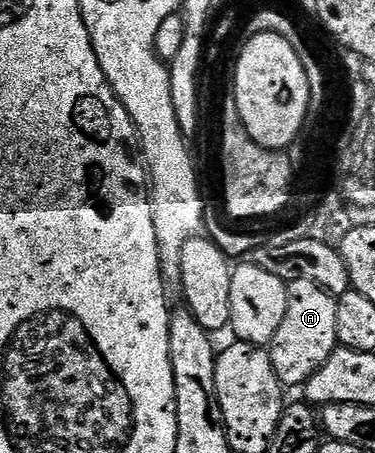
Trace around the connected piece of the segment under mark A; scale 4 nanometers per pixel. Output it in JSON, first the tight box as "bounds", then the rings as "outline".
{"bounds":[268,280,339,387],"outline":[[[296,280],[289,283],[284,320],[274,341],[268,347],[274,370],[283,387],[301,387],[335,351],[339,345],[336,332],[337,307],[335,295],[321,290],[316,284],[312,284],[312,280]]]}

